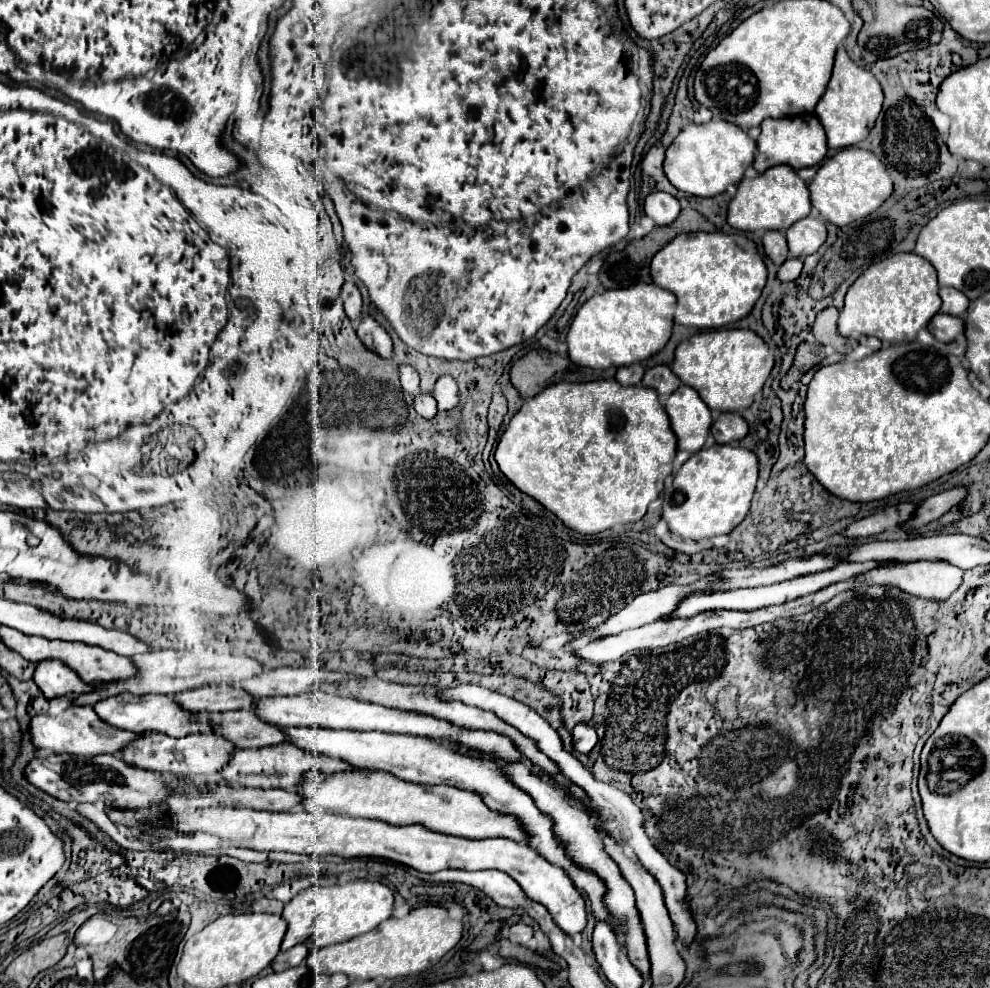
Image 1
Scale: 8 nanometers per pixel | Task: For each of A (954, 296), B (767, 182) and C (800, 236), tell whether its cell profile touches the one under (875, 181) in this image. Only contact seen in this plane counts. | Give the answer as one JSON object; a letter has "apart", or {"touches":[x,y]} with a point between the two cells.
{"A":"apart","B":{"touches":[810,197]},"C":{"touches":[822,218]}}

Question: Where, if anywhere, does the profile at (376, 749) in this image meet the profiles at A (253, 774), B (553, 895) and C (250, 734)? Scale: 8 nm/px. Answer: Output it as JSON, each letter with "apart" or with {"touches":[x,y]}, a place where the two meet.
{"A":{"touches":[322,755]},"B":{"touches":[563,871]},"C":{"touches":[285,736]}}

